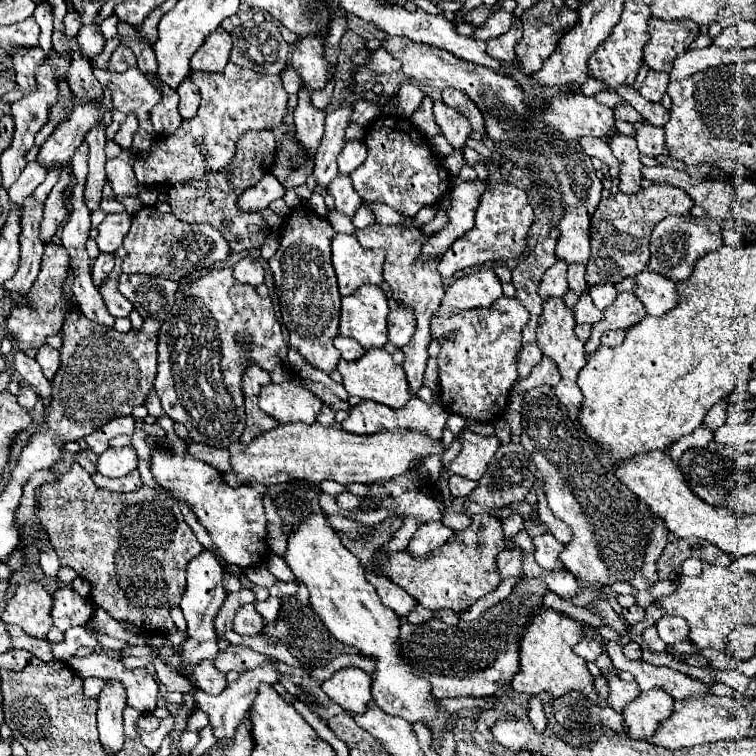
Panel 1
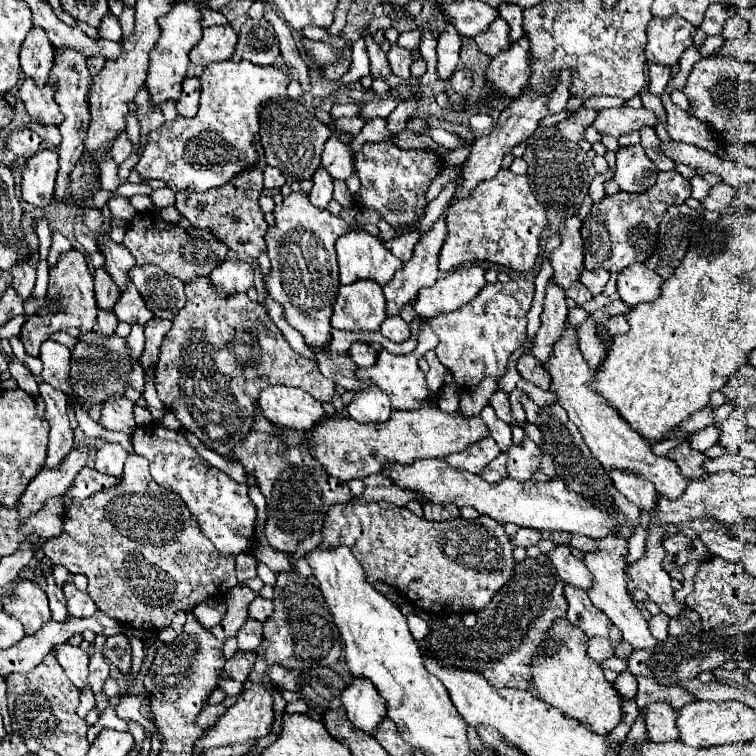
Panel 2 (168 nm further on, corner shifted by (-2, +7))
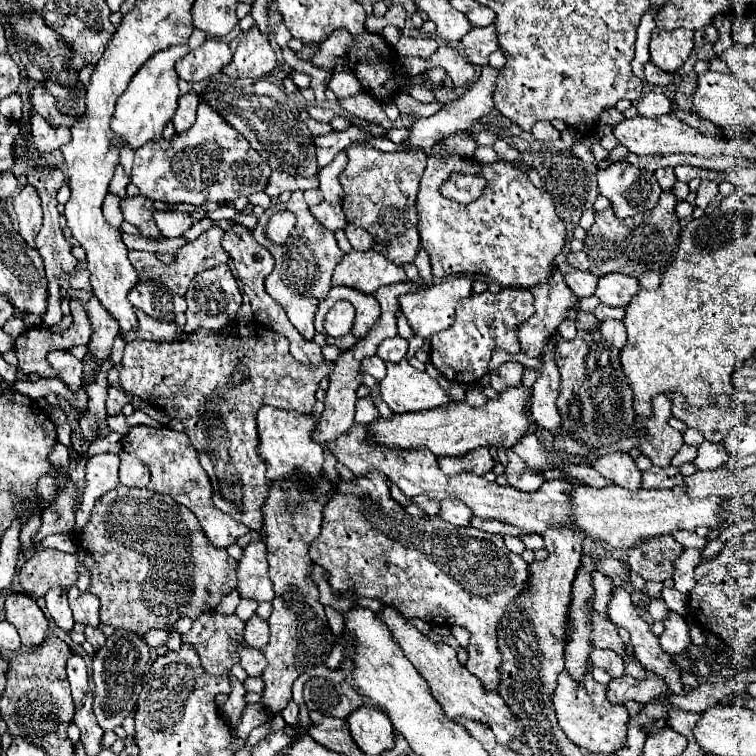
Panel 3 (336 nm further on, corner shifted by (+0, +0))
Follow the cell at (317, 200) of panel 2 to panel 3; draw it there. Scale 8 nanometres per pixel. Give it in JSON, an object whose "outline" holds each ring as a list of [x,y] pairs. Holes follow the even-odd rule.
{"outline":[[[326,202],[318,204],[318,206],[312,206],[310,212],[314,214],[314,218],[328,230],[338,230],[338,228],[344,228],[346,226],[346,218],[344,218],[344,212],[340,206],[330,206]]]}

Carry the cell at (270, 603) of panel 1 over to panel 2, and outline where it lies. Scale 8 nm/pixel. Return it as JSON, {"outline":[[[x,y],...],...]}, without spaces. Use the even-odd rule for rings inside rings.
{"outline":[[[256,597],[250,605],[250,617],[256,621],[266,621],[272,613],[272,601],[264,597]]]}

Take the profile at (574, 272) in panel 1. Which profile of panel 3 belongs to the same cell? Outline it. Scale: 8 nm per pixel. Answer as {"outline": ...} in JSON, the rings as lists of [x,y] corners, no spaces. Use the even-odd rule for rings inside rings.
{"outline":[[[576,308],[576,312],[578,312],[578,318],[576,318],[576,328],[578,330],[592,330],[594,326],[598,326],[598,320],[594,318],[592,312],[582,312],[578,308]]]}

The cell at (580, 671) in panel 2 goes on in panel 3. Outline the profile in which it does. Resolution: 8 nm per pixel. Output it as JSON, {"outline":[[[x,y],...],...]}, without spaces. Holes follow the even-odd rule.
{"outline":[[[566,670],[558,674],[558,686],[552,696],[556,718],[566,736],[582,748],[582,752],[602,752],[612,754],[614,750],[622,748],[626,744],[626,724],[628,724],[628,712],[622,704],[612,704],[606,696],[606,686],[598,684],[592,678],[592,672],[584,672],[584,680],[576,682]]]}

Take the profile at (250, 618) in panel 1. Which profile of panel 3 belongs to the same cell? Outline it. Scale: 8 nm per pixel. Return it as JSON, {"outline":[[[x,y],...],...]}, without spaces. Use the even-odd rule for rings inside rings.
{"outline":[[[246,646],[240,652],[240,664],[248,672],[248,676],[258,676],[258,672],[266,668],[266,656],[262,654],[262,650]]]}

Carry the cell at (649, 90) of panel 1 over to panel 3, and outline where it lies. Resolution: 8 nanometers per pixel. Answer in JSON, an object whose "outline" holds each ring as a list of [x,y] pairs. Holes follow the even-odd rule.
{"outline":[[[650,62],[644,66],[644,78],[650,84],[654,84],[654,86],[666,86],[666,84],[672,82],[672,76],[670,74],[662,72],[660,68],[654,68],[654,64],[650,64]]]}

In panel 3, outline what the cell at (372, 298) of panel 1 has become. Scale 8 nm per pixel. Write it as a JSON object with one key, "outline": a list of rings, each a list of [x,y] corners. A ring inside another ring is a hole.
{"outline":[[[332,286],[326,300],[318,306],[318,312],[316,312],[316,318],[314,318],[316,332],[326,332],[324,330],[324,316],[336,304],[336,300],[348,300],[356,308],[356,318],[354,318],[352,330],[342,338],[332,338],[332,336],[326,338],[328,344],[334,344],[334,346],[346,350],[346,348],[354,346],[358,340],[362,340],[362,336],[366,336],[366,332],[370,332],[370,328],[374,326],[374,322],[380,316],[380,304],[372,294],[362,294],[356,288]]]}

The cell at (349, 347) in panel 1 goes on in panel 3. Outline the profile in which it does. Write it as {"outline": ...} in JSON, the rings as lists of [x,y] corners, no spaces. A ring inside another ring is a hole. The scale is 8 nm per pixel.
{"outline":[[[378,356],[364,358],[364,360],[360,362],[360,368],[362,368],[362,372],[370,374],[370,376],[372,376],[372,378],[376,378],[376,380],[382,380],[382,376],[386,374],[384,360],[382,360],[382,358],[378,358]]]}

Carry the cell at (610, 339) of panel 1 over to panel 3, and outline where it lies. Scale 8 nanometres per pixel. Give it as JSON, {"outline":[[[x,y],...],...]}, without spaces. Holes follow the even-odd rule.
{"outline":[[[620,320],[602,322],[600,324],[600,332],[616,348],[622,348],[624,342],[626,342],[626,328],[624,328],[624,322],[620,322]]]}

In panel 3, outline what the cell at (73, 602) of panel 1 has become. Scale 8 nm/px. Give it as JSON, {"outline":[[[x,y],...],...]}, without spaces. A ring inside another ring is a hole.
{"outline":[[[76,586],[68,588],[68,600],[70,608],[74,614],[74,622],[80,622],[84,626],[98,626],[98,610],[100,610],[100,600],[86,592],[80,592]]]}

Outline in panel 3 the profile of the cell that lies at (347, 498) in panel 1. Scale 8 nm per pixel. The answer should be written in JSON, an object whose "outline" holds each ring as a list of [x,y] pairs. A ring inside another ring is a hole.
{"outline":[[[418,496],[414,502],[420,502],[420,508],[422,508],[426,514],[430,514],[430,516],[436,516],[436,514],[438,514],[440,504],[438,504],[436,500],[430,500],[428,496]]]}

